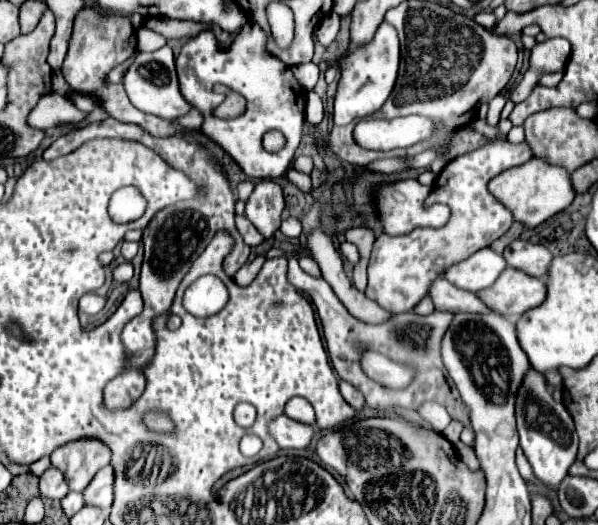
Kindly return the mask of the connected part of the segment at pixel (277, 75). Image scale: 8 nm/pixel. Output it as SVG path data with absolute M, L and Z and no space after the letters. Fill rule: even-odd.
M248 21L228 49L218 45L214 33L198 33L182 47L180 55L176 57L176 71L184 99L204 113L202 131L226 153L230 153L248 177L276 179L288 171L294 159L294 151L300 143L306 89L302 89L302 85L294 79L290 67L266 53L266 35L256 23ZM216 83L226 85L234 93L246 97L248 105L242 115L232 119L220 119L214 115L216 105L220 105L226 97L224 93L214 91ZM270 129L278 129L286 137L286 147L278 153L268 153L262 147L262 135Z

